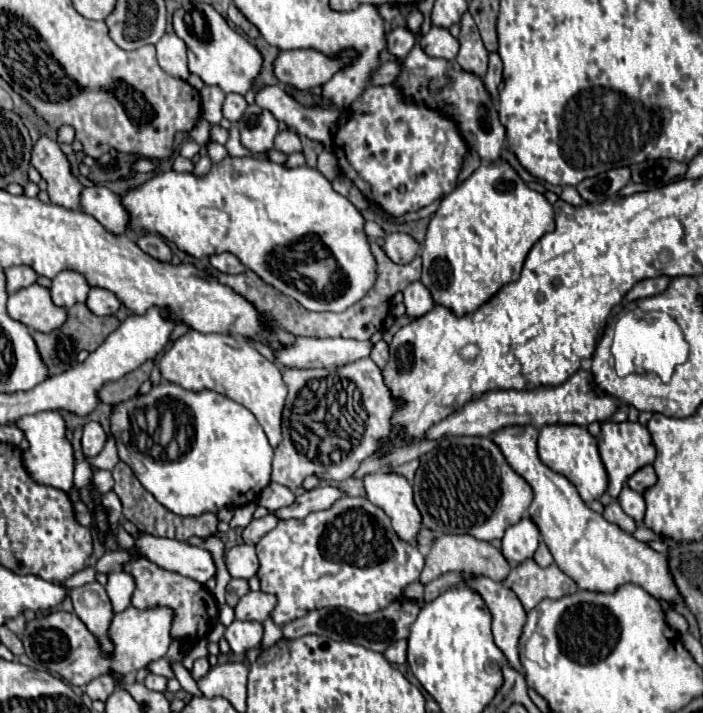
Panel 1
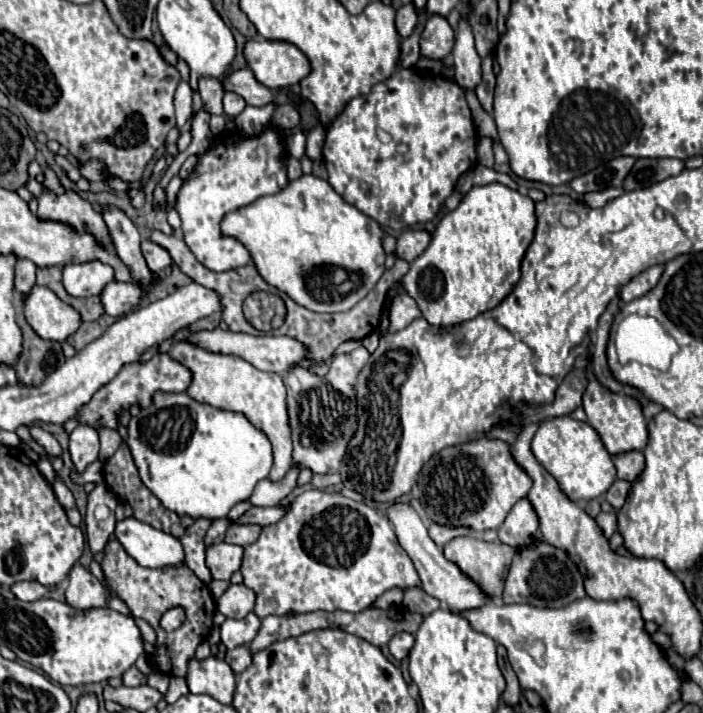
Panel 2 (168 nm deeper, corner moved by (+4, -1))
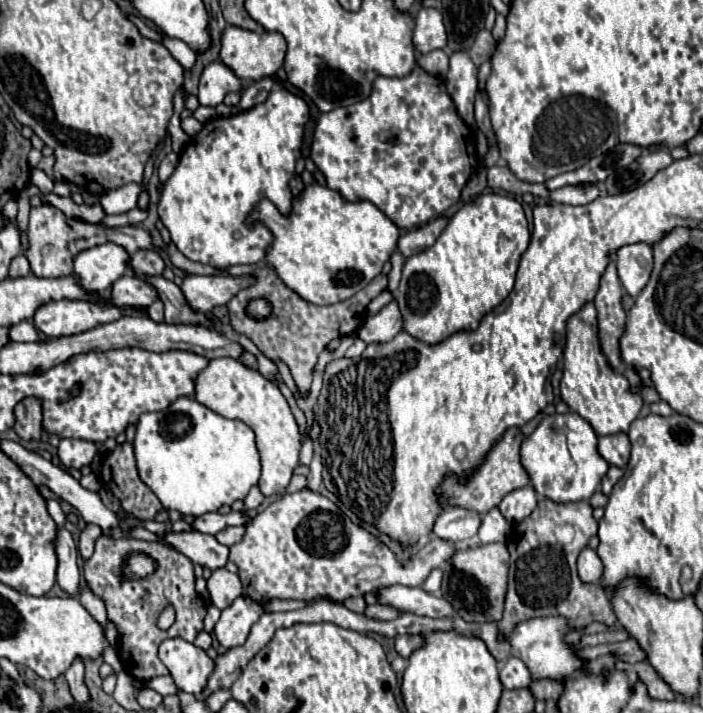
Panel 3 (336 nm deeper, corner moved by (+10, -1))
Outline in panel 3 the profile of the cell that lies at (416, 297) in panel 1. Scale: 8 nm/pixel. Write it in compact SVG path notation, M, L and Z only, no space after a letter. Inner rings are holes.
M396 301L382 307L376 315L368 315L364 325L358 329L358 337L364 343L384 343L402 331L402 313Z

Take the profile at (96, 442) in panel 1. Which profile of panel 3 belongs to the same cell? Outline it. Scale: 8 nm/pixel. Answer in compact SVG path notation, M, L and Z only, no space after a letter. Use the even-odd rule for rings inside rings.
M62 439L58 445L60 463L66 469L82 469L92 463L98 447L86 439Z

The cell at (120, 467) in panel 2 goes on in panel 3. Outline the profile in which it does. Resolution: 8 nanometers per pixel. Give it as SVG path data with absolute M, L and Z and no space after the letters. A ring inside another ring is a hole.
M128 441L118 443L116 449L104 457L98 475L102 485L114 493L128 515L150 521L162 511L158 497L138 477L132 445Z

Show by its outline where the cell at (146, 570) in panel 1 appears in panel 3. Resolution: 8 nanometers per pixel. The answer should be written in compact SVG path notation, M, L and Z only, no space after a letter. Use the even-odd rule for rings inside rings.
M100 535L96 541L94 555L84 565L84 577L88 587L106 603L108 619L114 621L120 631L118 653L126 673L130 673L134 679L142 683L158 675L170 675L166 665L162 665L162 661L158 659L158 645L164 639L182 637L184 641L192 643L196 635L204 629L202 621L206 615L206 603L194 589L192 561L186 555L178 553L176 549L164 547L162 543L156 543L156 541L112 539L112 537ZM134 553L144 553L156 563L156 569L152 575L142 579L128 579L122 573L122 567L126 565L128 557ZM168 603L172 603L176 609L176 621L168 631L162 631L158 629L156 619Z

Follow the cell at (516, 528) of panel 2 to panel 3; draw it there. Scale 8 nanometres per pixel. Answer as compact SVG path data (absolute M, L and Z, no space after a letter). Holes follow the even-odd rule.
M522 487L522 489L510 491L502 499L498 509L510 525L516 525L518 521L524 521L534 511L534 505L536 505L536 491L532 487Z

